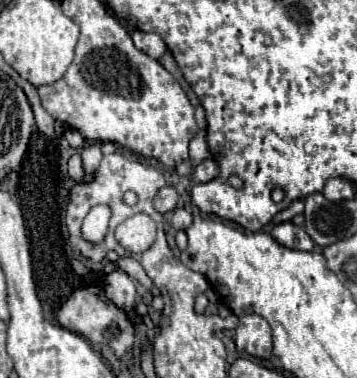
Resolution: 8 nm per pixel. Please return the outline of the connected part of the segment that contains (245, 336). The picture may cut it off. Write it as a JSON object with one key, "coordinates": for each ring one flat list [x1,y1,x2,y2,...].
{"coordinates":[[258,314,240,318,234,342,238,350,244,350,250,356,256,356,262,360,272,356,272,332,268,322]]}

